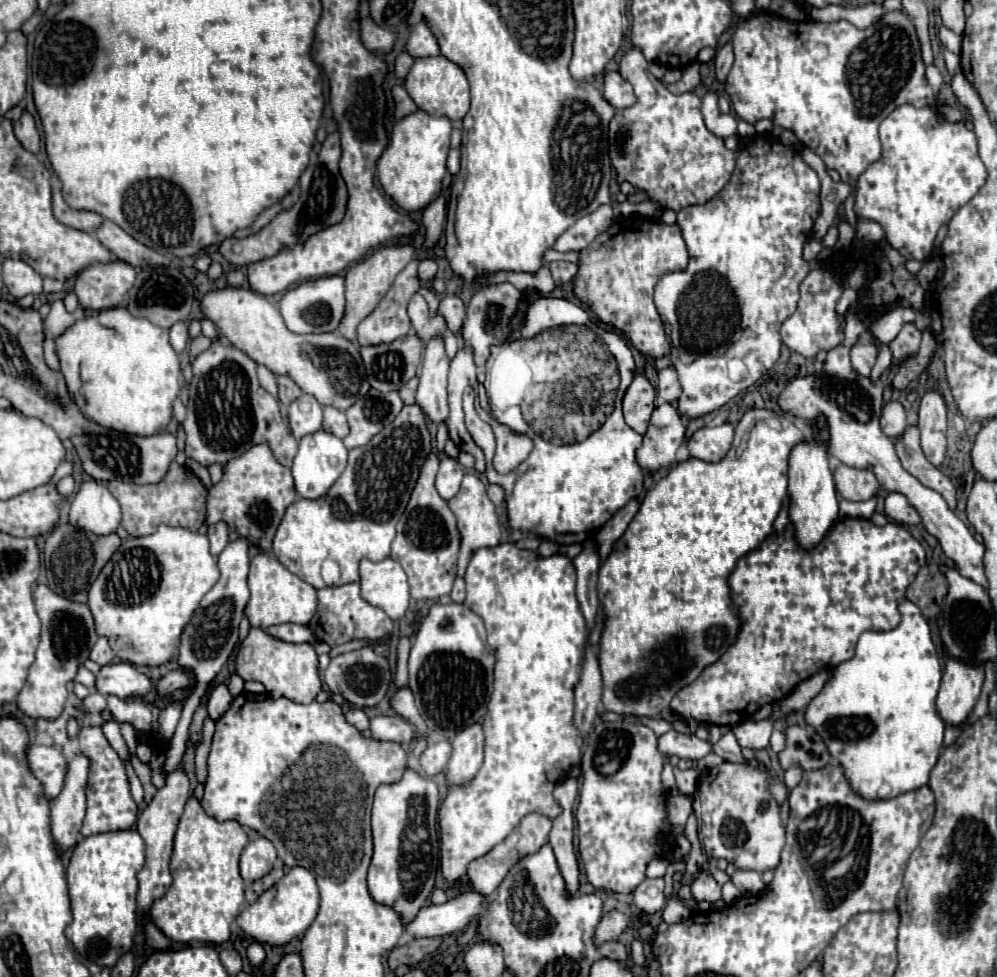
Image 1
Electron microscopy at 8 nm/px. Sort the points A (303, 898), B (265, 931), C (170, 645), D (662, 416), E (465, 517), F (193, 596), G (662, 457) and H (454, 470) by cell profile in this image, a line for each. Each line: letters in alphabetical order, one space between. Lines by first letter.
A B
C F
D G
E
H

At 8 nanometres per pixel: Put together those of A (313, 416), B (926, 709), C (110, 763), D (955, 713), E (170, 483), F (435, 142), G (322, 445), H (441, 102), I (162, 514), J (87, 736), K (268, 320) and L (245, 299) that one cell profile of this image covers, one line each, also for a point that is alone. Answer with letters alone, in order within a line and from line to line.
A
B
C J
D
E I
F
G
H
K L

